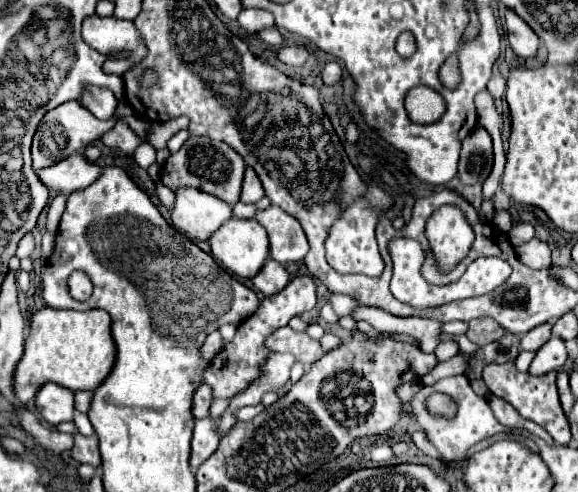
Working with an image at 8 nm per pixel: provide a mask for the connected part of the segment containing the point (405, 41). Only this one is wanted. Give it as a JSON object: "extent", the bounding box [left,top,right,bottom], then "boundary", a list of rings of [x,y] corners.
{"extent":[397,31,415,57],"boundary":[[[405,31],[405,33],[401,33],[397,37],[397,53],[401,57],[411,57],[415,53],[415,37],[413,37],[413,33]]]}

